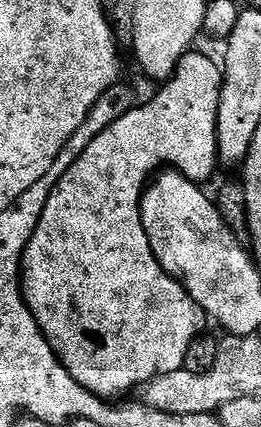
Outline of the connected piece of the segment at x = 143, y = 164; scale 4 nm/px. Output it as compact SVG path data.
M190 51L178 63L176 73L168 81L159 86L160 89L148 102L137 104L136 108L131 109L122 119L110 123L102 135L98 135L78 155L78 159L62 175L62 179L57 183L56 190L50 195L46 203L46 211L42 211L42 219L30 239L30 243L24 252L24 263L22 266L22 288L24 291L24 302L30 307L38 327L46 335L50 347L56 352L56 357L74 375L82 387L86 387L91 393L105 399L120 399L123 393L128 393L132 388L143 387L155 377L162 377L167 373L173 373L184 368L184 360L190 345L194 343L196 337L201 336L200 329L206 322L206 314L198 303L194 303L191 295L184 290L184 286L179 281L174 280L164 268L158 263L154 251L150 247L150 239L146 235L146 227L142 223L140 214L140 200L144 198L146 186L149 184L153 175L159 174L165 167L171 167L181 171L190 171L190 176L197 183L205 183L216 173L218 166L218 154L220 151L218 135L218 107L220 106L220 92L224 86L224 74L221 66L212 57L207 57L204 53Z

